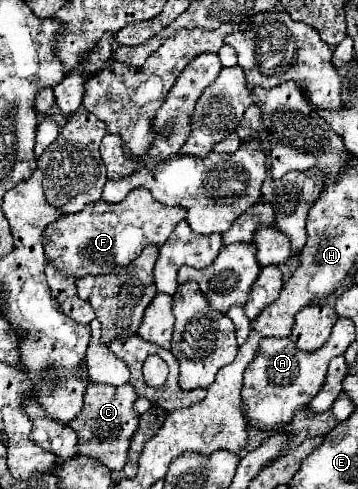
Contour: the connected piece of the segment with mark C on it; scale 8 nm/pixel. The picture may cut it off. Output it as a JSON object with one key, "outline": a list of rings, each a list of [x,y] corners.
{"outline":[[[89,382],[81,414],[69,422],[69,426],[79,436],[79,444],[77,444],[79,454],[99,460],[109,470],[121,470],[127,462],[131,436],[139,428],[139,414],[133,410],[135,400],[137,400],[137,392],[135,392],[135,386],[131,386],[129,382],[123,386]]]}

